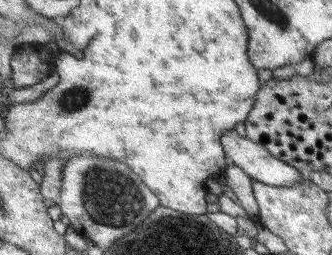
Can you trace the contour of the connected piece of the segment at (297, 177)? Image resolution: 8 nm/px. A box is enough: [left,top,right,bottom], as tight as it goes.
[221,129,309,187]

